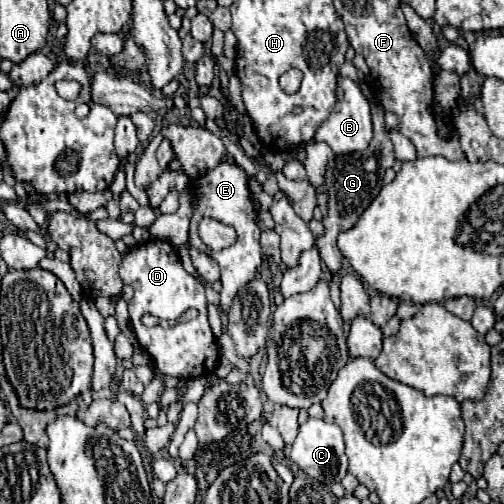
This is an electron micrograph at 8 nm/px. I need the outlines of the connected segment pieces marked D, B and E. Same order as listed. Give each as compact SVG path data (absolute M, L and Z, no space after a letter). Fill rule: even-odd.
M165 240L141 242L129 248L127 254L123 254L119 276L123 284L133 286L135 290L129 302L131 324L139 346L151 356L153 366L159 368L163 374L175 378L211 376L217 368L219 350L207 322L205 288L183 268L177 250ZM145 314L155 316L159 322L151 328L143 326L141 318Z
M339 78L337 80L337 102L331 112L331 116L319 126L315 136L309 142L325 142L335 154L343 156L349 152L361 152L369 146L373 136L371 128L371 112L369 112L369 102L359 90L359 86L351 78Z
M225 154L225 160L221 160L221 164L217 164L209 172L197 176L191 182L189 190L197 198L197 206L195 206L195 212L191 216L191 226L189 226L189 238L191 238L191 244L199 252L209 254L219 264L219 268L221 268L221 282L223 282L223 290L219 292L221 294L221 306L225 310L229 310L231 300L237 294L237 290L241 286L245 286L249 280L253 280L257 276L259 266L261 266L261 246L259 246L261 230L259 230L259 224L257 224L255 202L251 200L251 192L247 188L247 174L233 160L231 154ZM203 216L209 216L209 218L215 218L215 220L219 220L223 224L233 226L237 230L237 234L239 234L237 242L233 246L229 246L229 248L223 248L221 252L213 252L209 246L205 246L203 240L199 238L199 234L197 234L197 224L199 224L199 220Z

